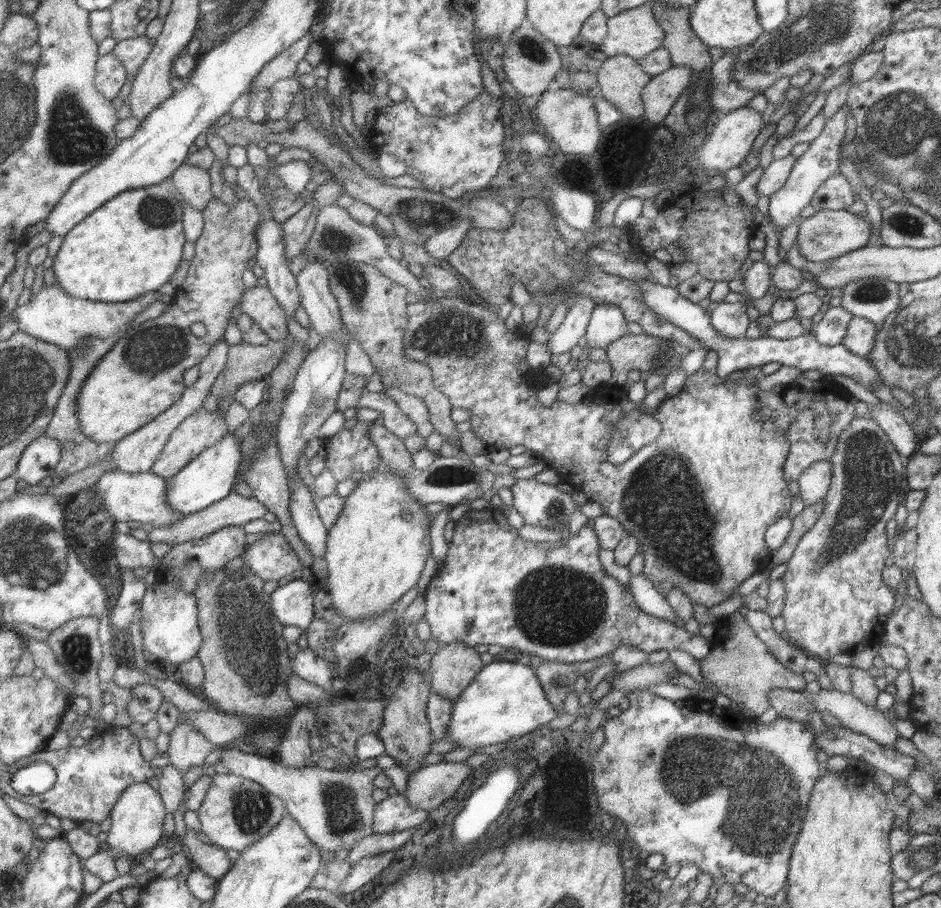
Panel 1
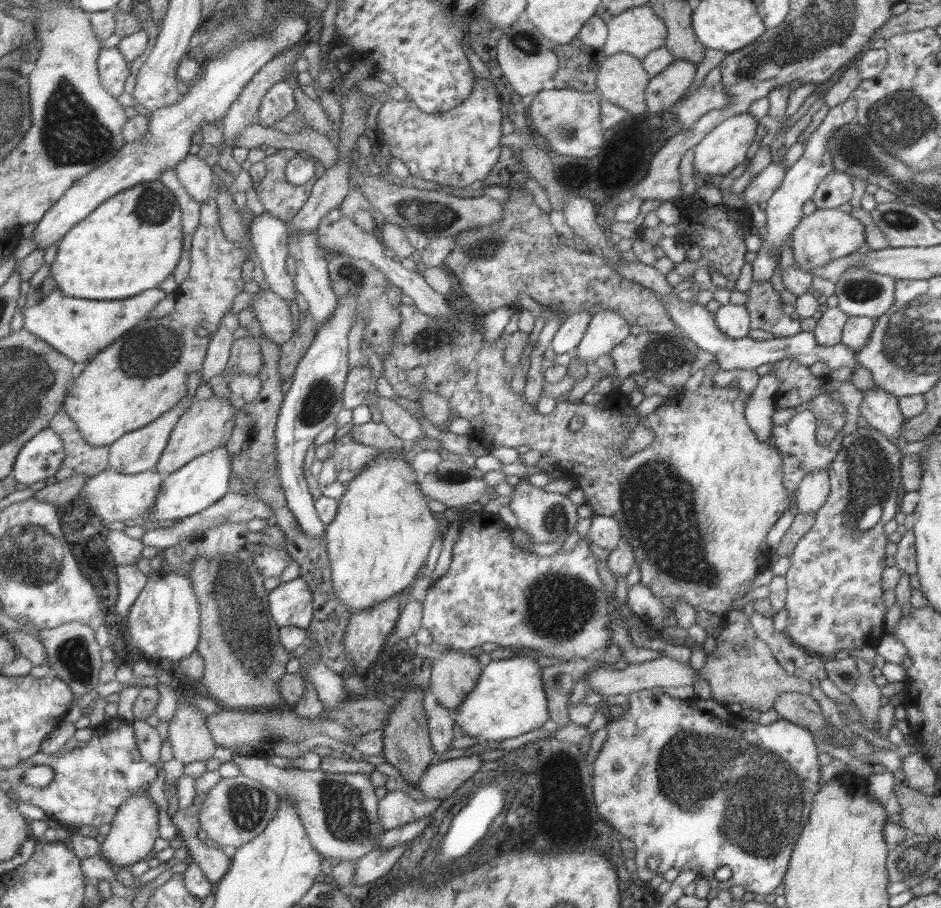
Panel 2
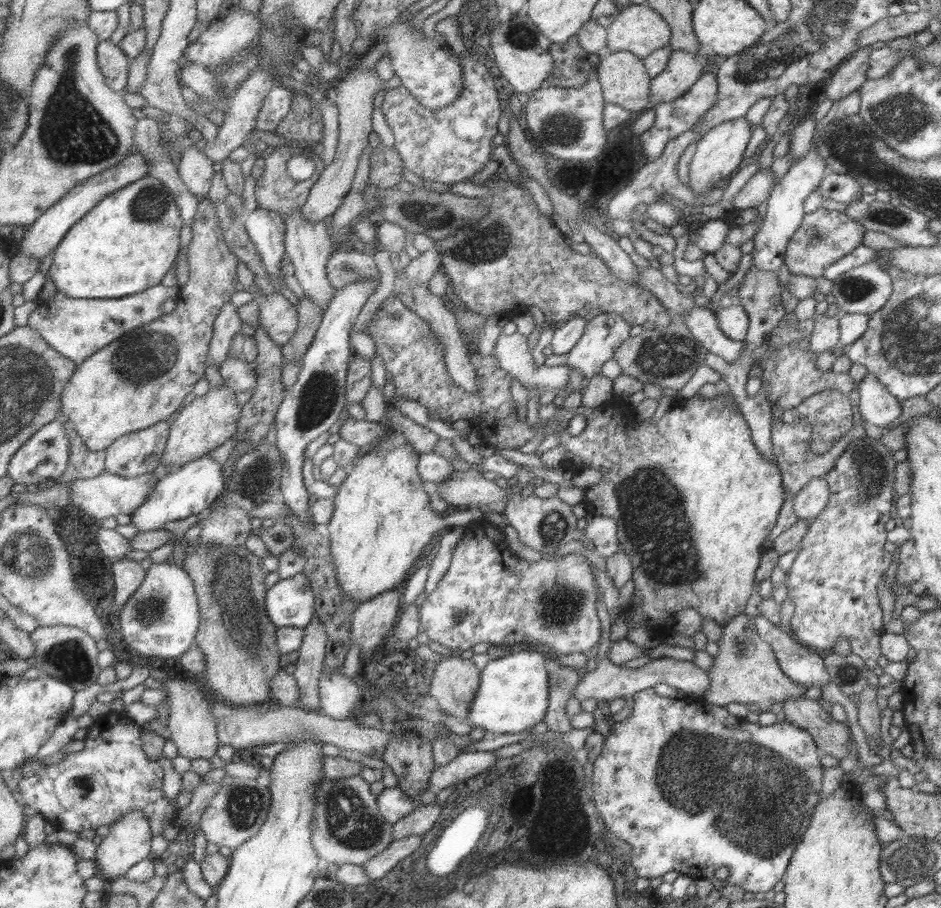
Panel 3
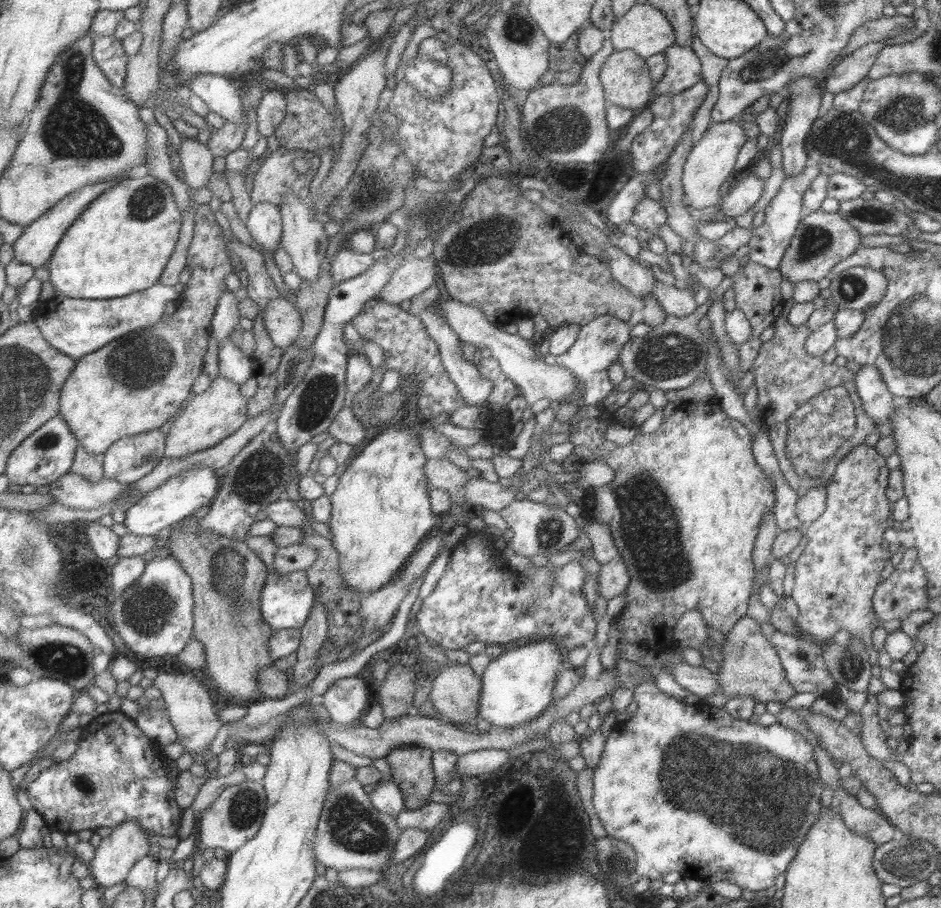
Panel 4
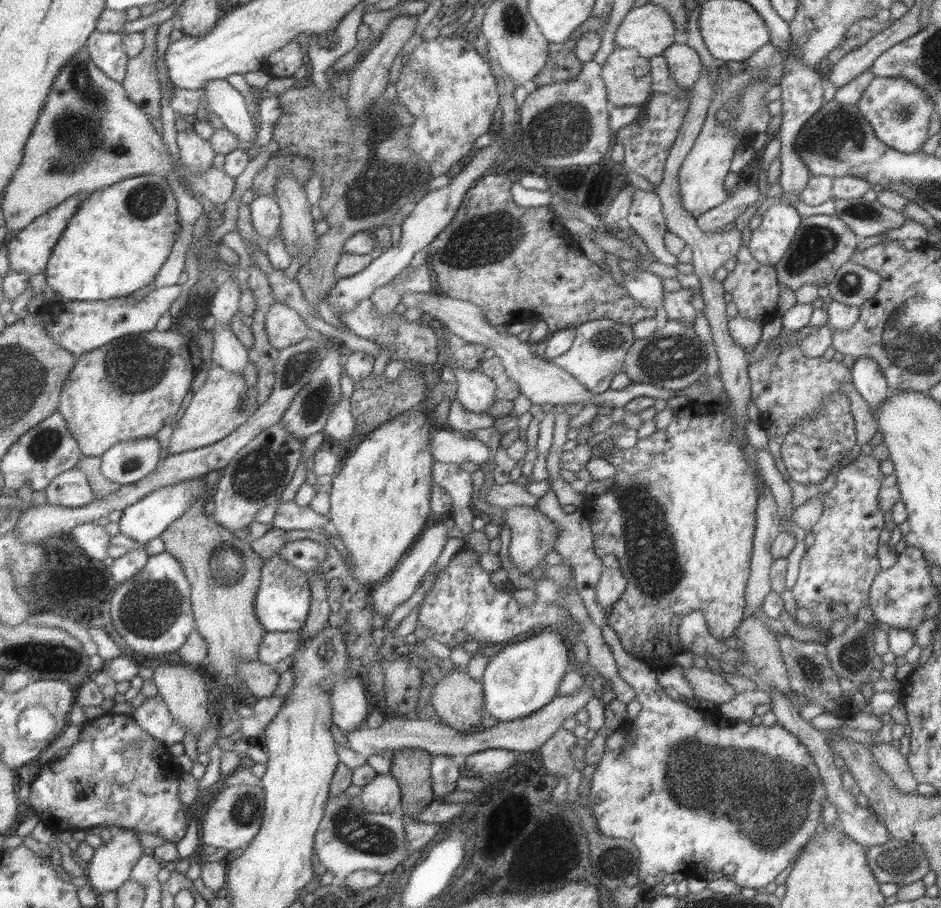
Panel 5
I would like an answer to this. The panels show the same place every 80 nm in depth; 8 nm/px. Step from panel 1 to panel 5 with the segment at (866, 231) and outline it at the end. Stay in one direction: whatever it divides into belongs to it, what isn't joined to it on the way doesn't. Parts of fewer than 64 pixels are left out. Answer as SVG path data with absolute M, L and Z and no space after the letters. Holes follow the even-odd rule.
M817 214L803 218L791 245L772 267L777 273L777 283L794 291L802 284L821 285L828 282L845 262L852 259L858 243L859 239L847 225L833 215Z

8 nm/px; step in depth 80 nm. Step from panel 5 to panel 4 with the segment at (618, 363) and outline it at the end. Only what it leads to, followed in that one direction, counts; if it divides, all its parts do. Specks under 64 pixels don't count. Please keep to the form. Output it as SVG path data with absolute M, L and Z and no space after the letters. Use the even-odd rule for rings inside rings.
M608 314L597 316L581 325L575 343L563 352L563 358L557 358L557 364L561 364L579 380L584 404L597 404L614 390L607 375L607 368L618 360L620 349L631 338L630 326L626 322Z

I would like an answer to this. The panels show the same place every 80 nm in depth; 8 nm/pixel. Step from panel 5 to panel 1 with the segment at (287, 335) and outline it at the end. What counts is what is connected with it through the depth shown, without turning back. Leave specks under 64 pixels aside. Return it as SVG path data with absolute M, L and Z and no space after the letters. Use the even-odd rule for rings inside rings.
M257 284L247 290L241 300L241 312L251 316L271 342L287 337L288 318L267 287Z

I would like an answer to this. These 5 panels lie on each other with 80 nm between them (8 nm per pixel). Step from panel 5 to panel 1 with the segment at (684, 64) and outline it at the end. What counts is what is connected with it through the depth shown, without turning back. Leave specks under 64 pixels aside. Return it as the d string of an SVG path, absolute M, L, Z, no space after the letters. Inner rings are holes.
M672 64L667 70L652 76L641 93L643 119L653 123L661 122L681 92L690 84L690 74L687 65Z

